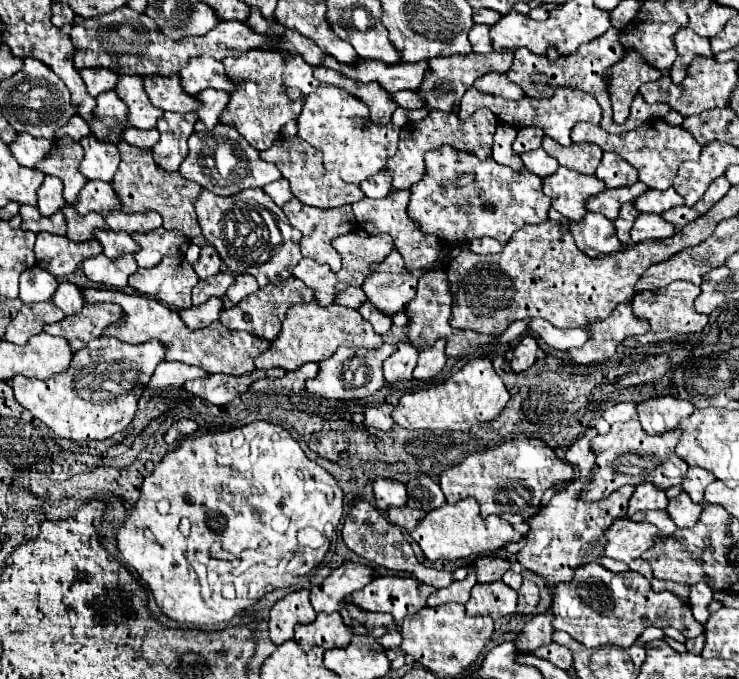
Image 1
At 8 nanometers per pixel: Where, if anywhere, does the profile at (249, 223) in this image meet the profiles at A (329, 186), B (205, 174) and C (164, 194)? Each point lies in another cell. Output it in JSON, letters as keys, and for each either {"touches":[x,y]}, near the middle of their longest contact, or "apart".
{"A":"apart","B":{"touches":[230,194]},"C":{"touches":[195,212]}}

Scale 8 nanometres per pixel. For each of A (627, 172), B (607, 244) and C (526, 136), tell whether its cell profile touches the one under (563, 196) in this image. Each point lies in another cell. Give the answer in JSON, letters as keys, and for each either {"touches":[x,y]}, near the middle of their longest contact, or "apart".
{"A":{"touches":[602,181]},"B":{"touches":[582,218]},"C":"apart"}

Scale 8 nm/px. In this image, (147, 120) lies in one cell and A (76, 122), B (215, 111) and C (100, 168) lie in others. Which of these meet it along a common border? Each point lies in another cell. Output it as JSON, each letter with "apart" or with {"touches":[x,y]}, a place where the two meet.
{"A":"apart","B":"apart","C":"apart"}

